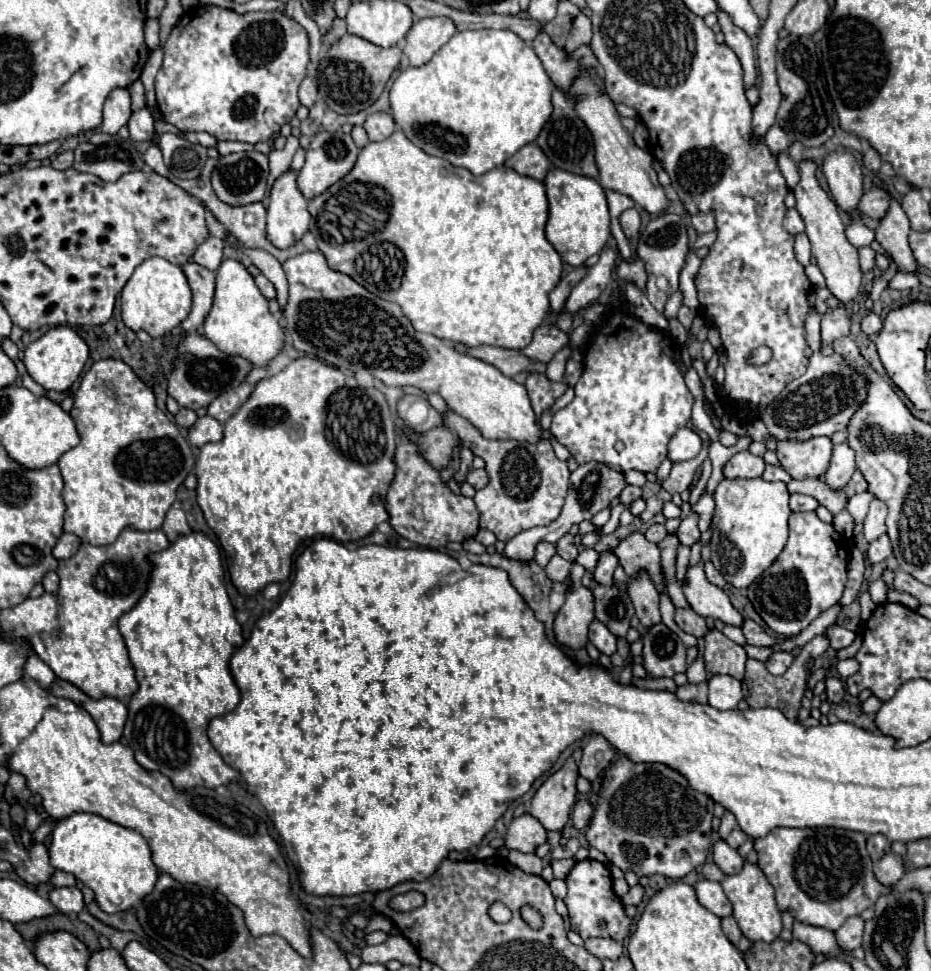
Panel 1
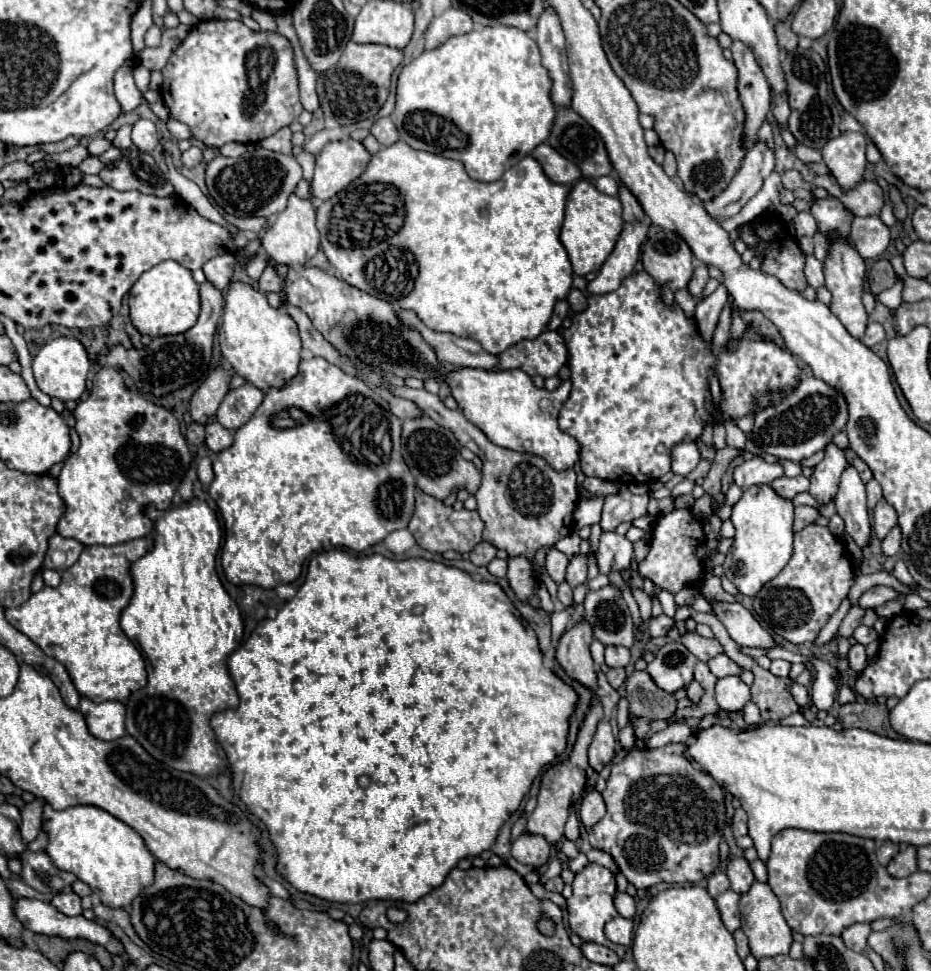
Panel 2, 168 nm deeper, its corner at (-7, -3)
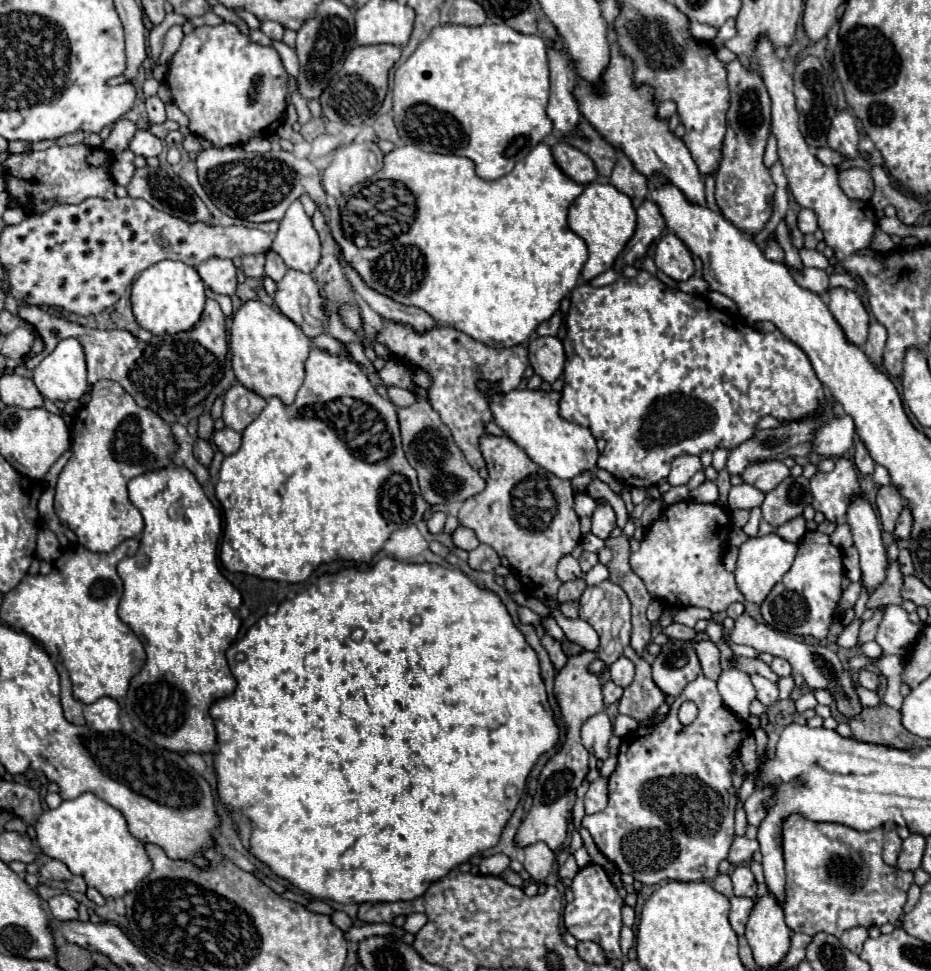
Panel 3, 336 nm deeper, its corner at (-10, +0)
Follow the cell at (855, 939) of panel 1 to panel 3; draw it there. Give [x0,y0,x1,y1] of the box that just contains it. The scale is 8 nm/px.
[840,926,868,954]

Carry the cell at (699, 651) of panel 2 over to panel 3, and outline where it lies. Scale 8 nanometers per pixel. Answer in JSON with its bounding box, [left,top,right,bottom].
[696,640,722,680]

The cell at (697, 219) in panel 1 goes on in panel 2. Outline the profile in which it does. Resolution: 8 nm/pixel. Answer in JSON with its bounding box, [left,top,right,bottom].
[705,139,775,221]

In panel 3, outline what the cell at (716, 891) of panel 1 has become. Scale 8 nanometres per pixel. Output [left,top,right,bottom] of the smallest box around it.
[730,896,756,936]

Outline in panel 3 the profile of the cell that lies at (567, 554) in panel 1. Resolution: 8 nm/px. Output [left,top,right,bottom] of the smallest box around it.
[558,578,586,602]

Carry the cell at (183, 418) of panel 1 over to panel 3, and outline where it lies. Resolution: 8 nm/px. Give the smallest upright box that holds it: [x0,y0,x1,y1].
[194,440,214,466]

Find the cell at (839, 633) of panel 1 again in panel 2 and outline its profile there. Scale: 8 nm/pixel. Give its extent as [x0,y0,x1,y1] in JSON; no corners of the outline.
[847,643,867,673]

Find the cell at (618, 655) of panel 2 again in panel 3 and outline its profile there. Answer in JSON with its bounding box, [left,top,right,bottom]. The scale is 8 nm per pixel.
[610,658,634,688]

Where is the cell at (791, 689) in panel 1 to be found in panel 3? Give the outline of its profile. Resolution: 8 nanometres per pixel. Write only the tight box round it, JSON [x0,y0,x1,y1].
[868,560,904,610]

